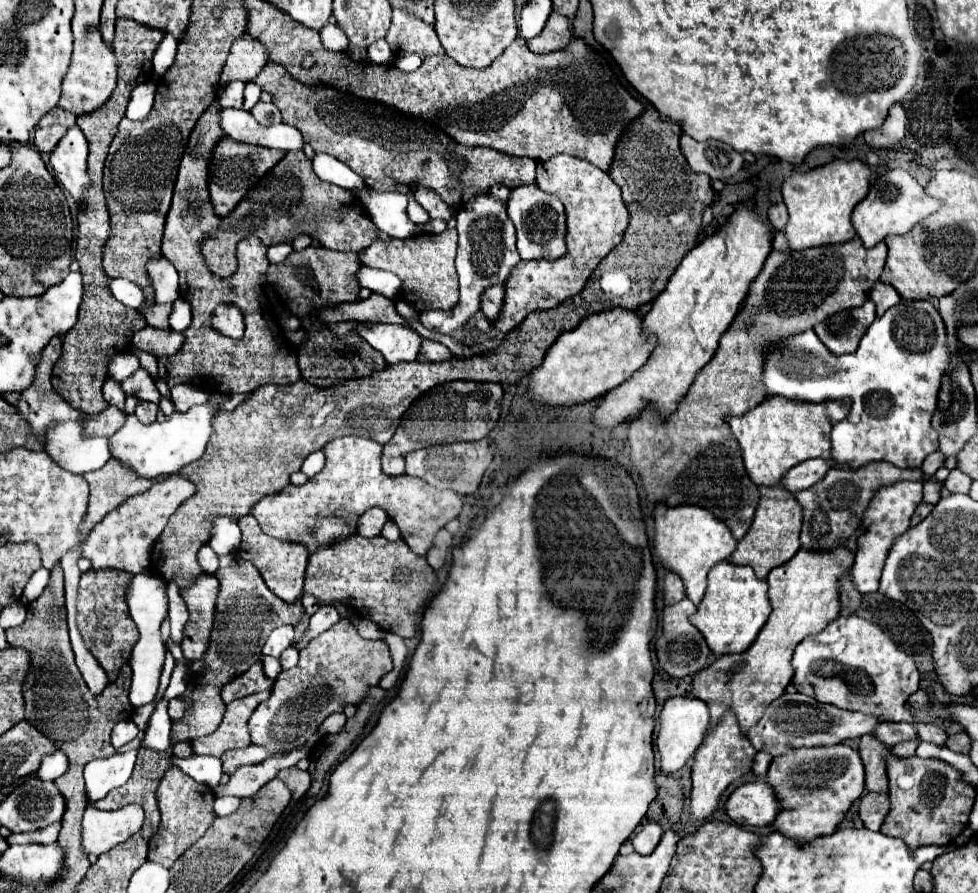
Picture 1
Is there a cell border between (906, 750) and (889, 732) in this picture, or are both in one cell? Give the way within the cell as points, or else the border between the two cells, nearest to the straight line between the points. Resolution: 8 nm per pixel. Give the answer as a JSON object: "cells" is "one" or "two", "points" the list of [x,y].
{"cells":"two","points":[[891,750],[892,747],[894,747],[894,745],[903,743],[904,741],[918,739]]}

